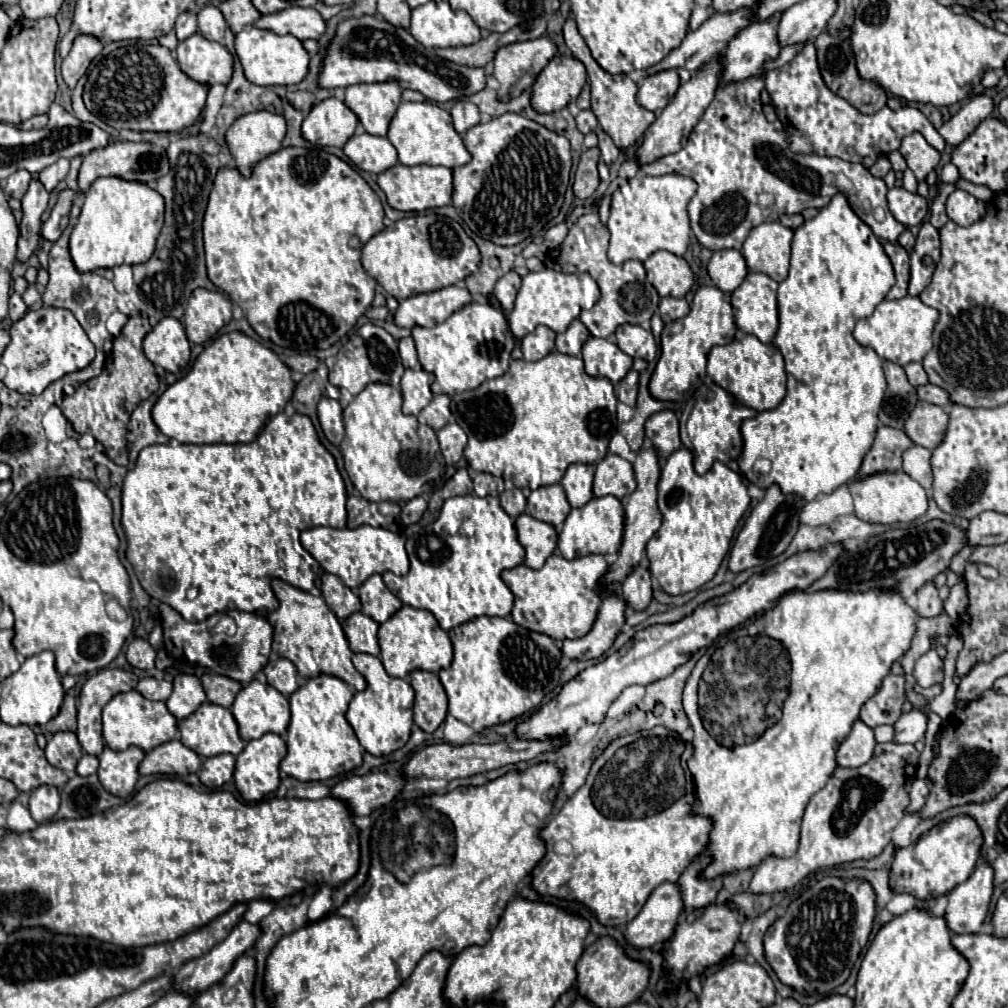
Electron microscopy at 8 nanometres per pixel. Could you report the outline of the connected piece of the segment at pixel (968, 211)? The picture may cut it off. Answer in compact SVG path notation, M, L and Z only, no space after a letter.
M954 190L946 198L946 214L958 226L970 226L986 214L986 202L974 198L964 190Z

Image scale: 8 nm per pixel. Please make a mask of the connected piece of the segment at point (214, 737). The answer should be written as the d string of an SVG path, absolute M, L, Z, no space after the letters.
M204 702L192 716L182 720L178 728L182 744L204 758L218 754L238 756L246 746L232 712L218 704Z

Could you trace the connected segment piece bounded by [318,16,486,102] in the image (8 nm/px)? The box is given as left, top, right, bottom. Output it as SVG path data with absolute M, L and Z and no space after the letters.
M378 16L350 18L338 26L336 38L324 58L320 72L320 86L324 88L346 88L362 82L412 82L412 90L422 92L432 102L448 102L472 96L486 88L486 70L460 66L442 60L432 50L424 48L404 28L394 28Z

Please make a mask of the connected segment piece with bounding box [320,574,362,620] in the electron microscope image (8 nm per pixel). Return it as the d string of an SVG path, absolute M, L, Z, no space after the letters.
M322 574L322 588L320 590L338 620L344 620L350 614L362 610L360 598L334 574Z

